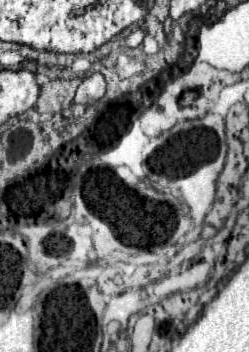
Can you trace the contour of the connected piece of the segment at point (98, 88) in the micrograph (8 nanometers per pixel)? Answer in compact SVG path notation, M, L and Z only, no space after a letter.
M101 73L87 76L79 85L73 103L92 105L103 97L106 91L106 81Z

